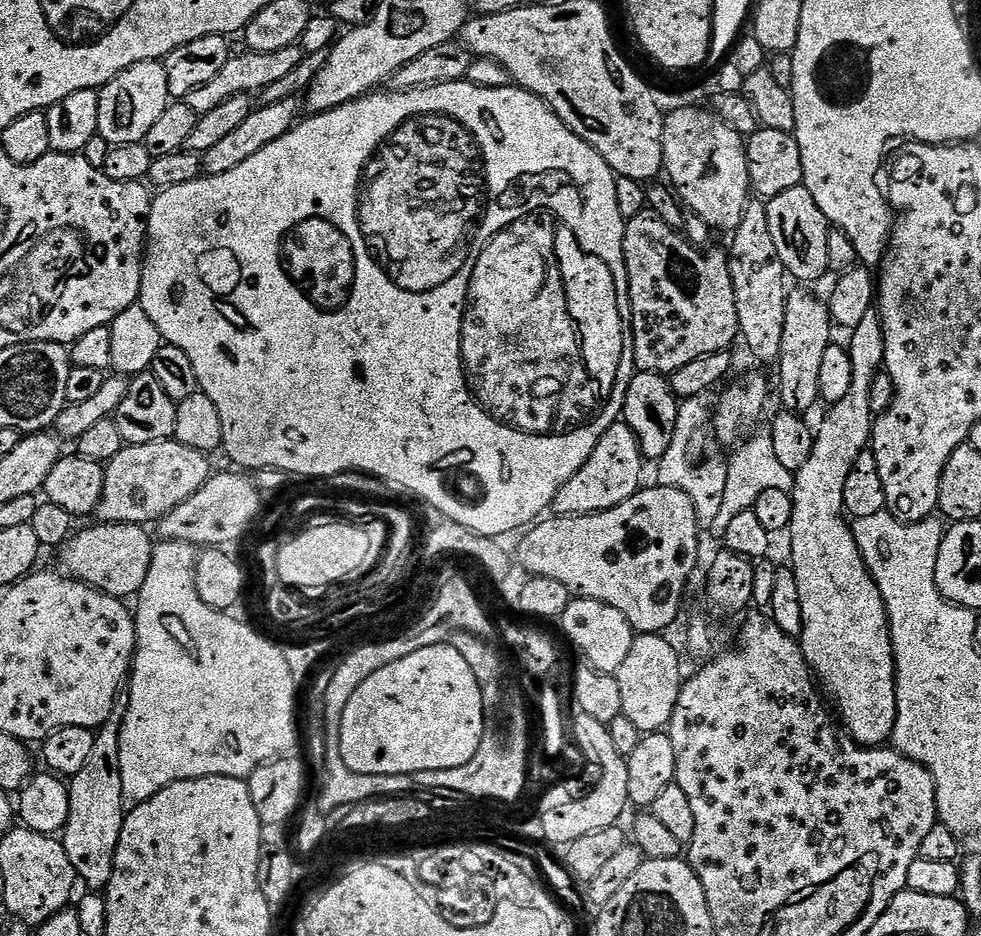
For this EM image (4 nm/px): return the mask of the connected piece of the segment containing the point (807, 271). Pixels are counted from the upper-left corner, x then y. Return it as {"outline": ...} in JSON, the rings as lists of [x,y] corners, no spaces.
{"outline":[[[804,187],[785,190],[772,200],[767,201],[770,235],[774,238],[774,247],[778,250],[778,258],[782,258],[782,266],[789,277],[796,282],[816,280],[823,272],[829,271],[827,260],[827,234],[830,229],[828,220],[818,210],[818,202]]]}

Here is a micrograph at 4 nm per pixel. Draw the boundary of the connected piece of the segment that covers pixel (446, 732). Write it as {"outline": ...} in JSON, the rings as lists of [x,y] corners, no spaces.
{"outline":[[[451,643],[426,646],[370,674],[346,702],[341,754],[358,774],[408,775],[466,766],[485,738],[484,695],[474,670]]]}

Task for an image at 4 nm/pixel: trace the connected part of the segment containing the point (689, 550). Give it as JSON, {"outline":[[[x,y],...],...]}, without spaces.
{"outline":[[[641,487],[633,496],[626,498],[626,502],[605,512],[590,512],[586,516],[553,515],[552,520],[544,518],[533,523],[519,537],[518,559],[525,573],[528,576],[554,578],[554,582],[562,582],[573,597],[614,606],[614,610],[618,610],[618,614],[622,614],[622,618],[626,618],[637,633],[667,633],[667,628],[680,612],[684,587],[696,568],[702,529],[696,521],[690,498],[682,490],[653,487]]]}

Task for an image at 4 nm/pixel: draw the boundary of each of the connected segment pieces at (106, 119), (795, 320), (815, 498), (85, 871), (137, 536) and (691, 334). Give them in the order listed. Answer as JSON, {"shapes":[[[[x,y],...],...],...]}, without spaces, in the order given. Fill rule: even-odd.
{"shapes":[[[[159,60],[138,62],[122,70],[109,84],[99,89],[98,134],[111,146],[114,144],[139,144],[144,141],[150,126],[162,118],[170,97],[166,86],[166,70]]],[[[807,287],[792,288],[786,298],[785,318],[782,322],[782,350],[774,371],[780,379],[780,400],[783,411],[808,414],[820,400],[818,373],[823,355],[828,345],[833,343],[834,323],[828,312],[828,305],[814,293],[807,292]]],[[[879,311],[868,312],[862,322],[851,329],[850,336],[852,341],[847,341],[846,347],[854,366],[854,382],[850,382],[846,398],[827,409],[824,421],[820,428],[818,424],[812,437],[810,456],[794,473],[792,517],[786,537],[792,547],[790,567],[798,582],[798,602],[802,608],[802,630],[798,637],[802,654],[826,696],[828,691],[827,699],[836,703],[835,711],[838,716],[840,711],[839,719],[848,735],[865,748],[879,748],[891,741],[896,721],[896,659],[892,649],[892,630],[888,623],[888,608],[858,550],[852,524],[846,519],[844,511],[846,478],[850,478],[850,470],[858,454],[869,447],[872,439],[874,415],[870,408],[870,388],[884,363],[884,327]]],[[[120,691],[114,702],[114,710],[105,724],[95,729],[94,747],[85,760],[80,760],[76,777],[68,784],[70,814],[62,833],[62,843],[70,866],[74,866],[81,885],[88,892],[103,893],[114,874],[114,858],[118,842],[122,838],[122,826],[126,805],[122,798],[122,766],[118,762],[118,742],[126,710],[130,706],[130,694]]],[[[96,522],[93,528],[84,528],[79,532],[80,529],[63,545],[63,571],[71,579],[81,580],[107,596],[132,598],[139,594],[146,582],[146,573],[150,571],[154,547],[154,540],[148,537],[149,529],[139,524]]],[[[641,214],[627,221],[624,226],[624,265],[628,271],[628,307],[630,309],[630,352],[634,357],[634,364],[641,372],[658,372],[671,374],[677,372],[686,362],[694,362],[694,358],[702,358],[702,354],[714,354],[731,349],[732,343],[737,343],[740,327],[738,326],[738,306],[734,306],[734,286],[730,282],[728,257],[723,251],[712,252],[703,256],[686,237],[680,236],[677,229],[666,226],[656,216]]]]}

